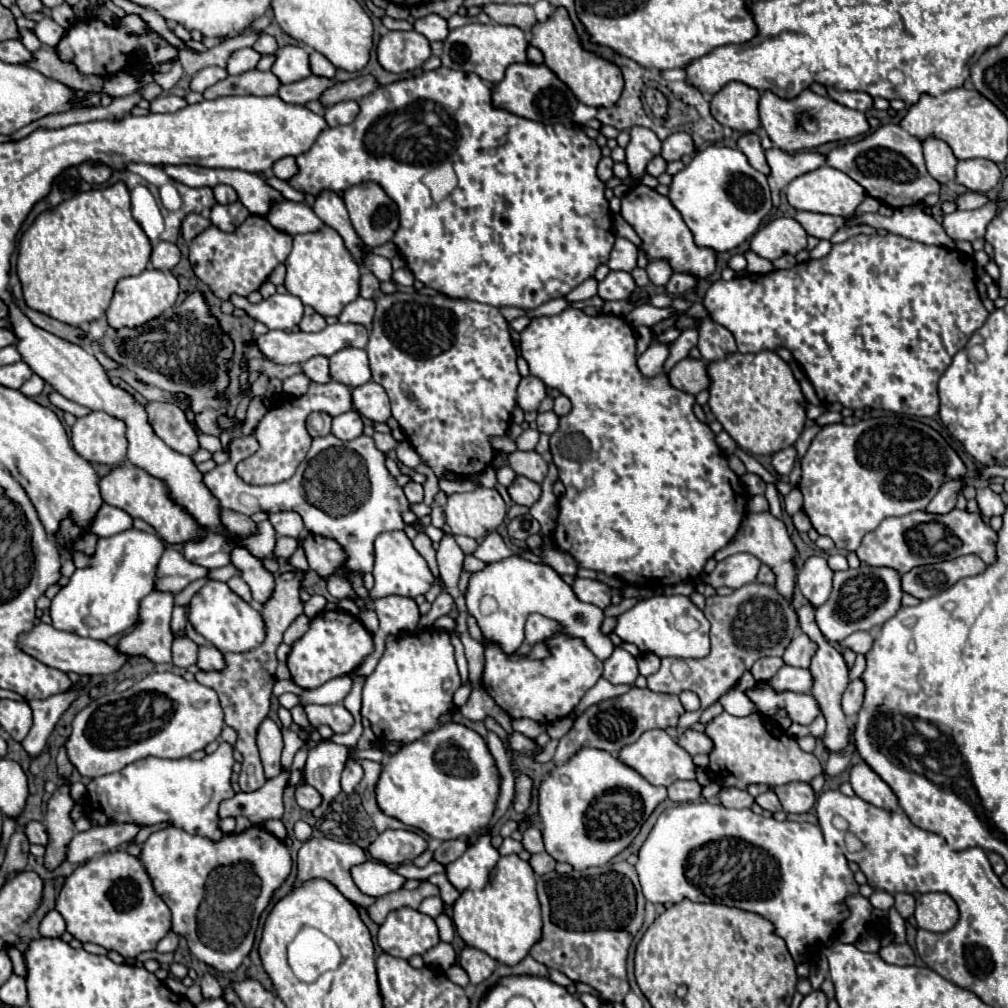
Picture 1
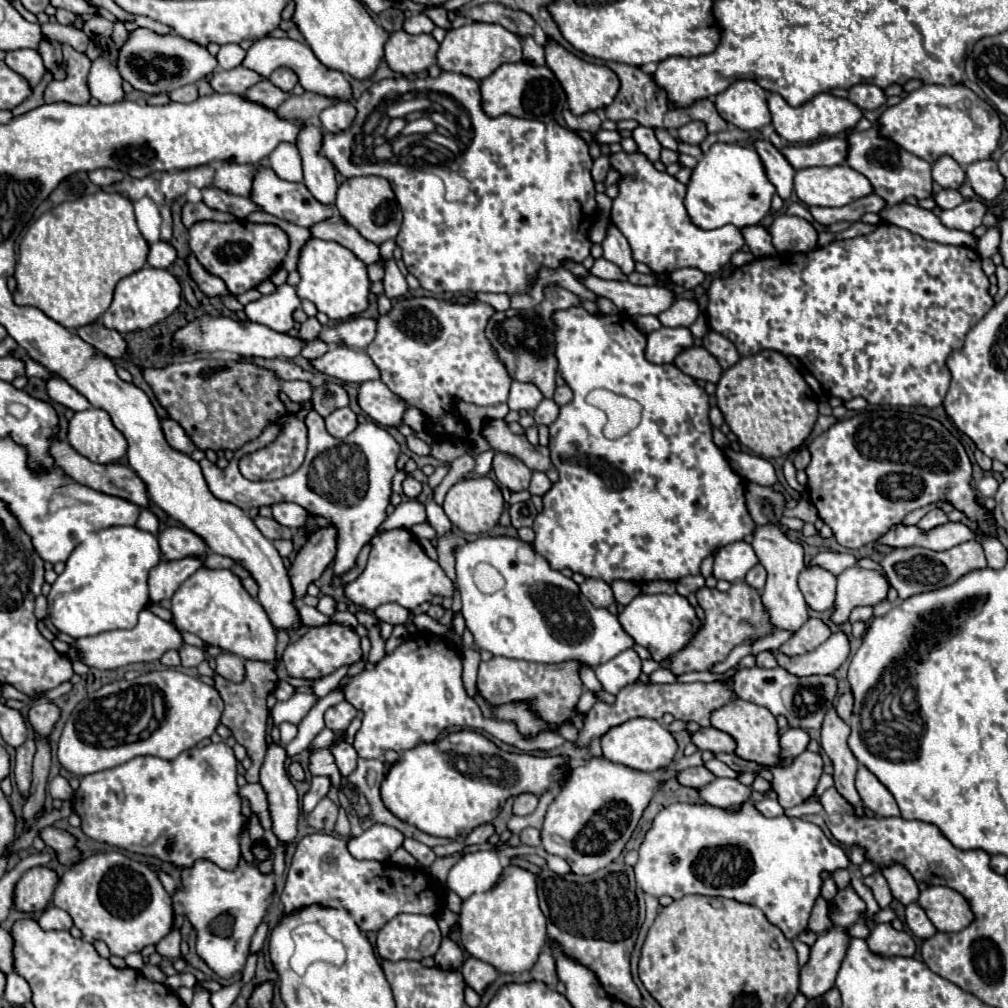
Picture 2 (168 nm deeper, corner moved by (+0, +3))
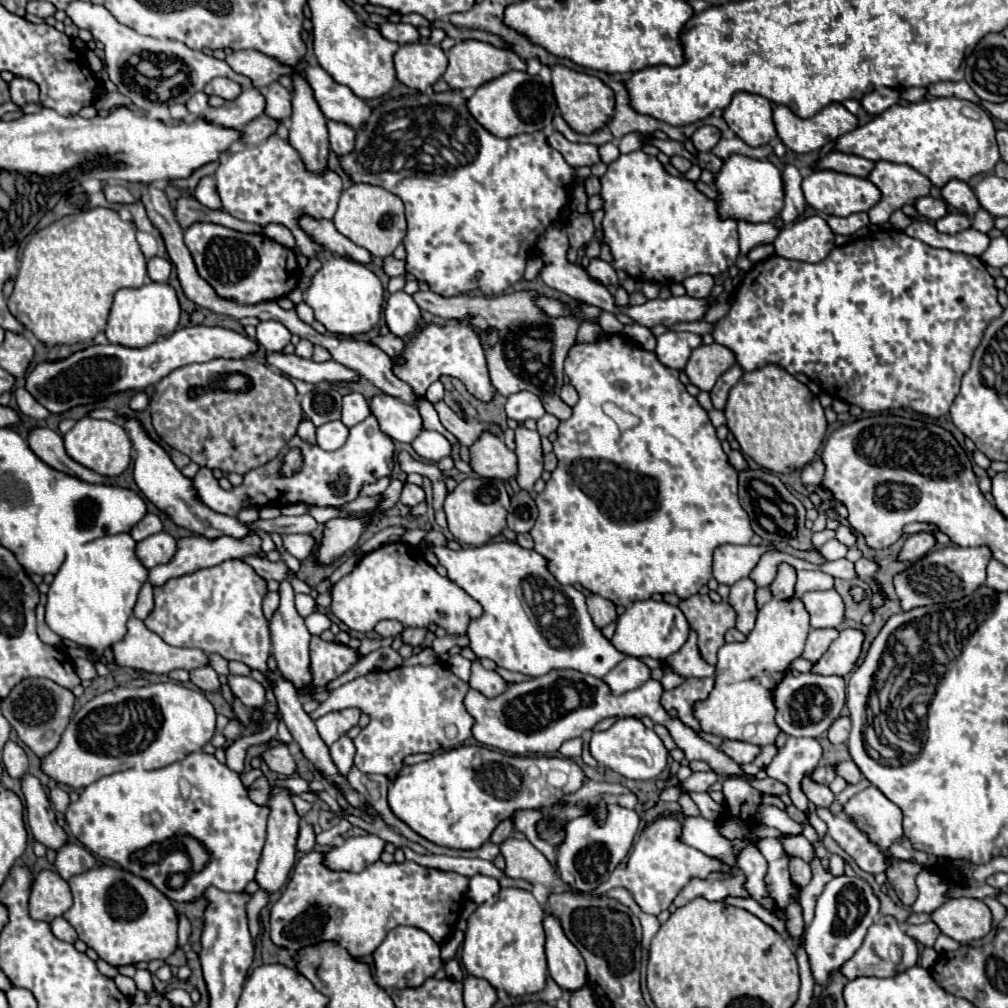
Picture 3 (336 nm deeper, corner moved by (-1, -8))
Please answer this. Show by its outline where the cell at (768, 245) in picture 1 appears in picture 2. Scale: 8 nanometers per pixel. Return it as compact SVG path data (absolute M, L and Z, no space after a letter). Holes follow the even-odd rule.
M779 215L769 227L769 233L779 253L805 253L817 245L817 229L801 217Z

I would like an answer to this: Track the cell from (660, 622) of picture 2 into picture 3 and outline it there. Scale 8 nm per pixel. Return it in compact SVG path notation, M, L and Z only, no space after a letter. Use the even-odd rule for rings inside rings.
M642 600L642 602L634 602L618 618L618 628L612 636L612 644L620 652L626 652L628 656L634 658L650 656L662 662L662 670L668 670L666 664L668 656L672 656L684 646L684 642L688 640L688 632L690 632L690 624L678 606L670 606L666 602L656 602L656 600Z

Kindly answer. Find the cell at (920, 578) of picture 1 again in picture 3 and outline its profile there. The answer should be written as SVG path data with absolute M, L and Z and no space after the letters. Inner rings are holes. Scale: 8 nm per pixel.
M946 546L926 554L924 558L914 562L910 568L894 576L894 588L900 598L902 610L912 610L912 608L928 606L928 604L954 602L972 594L978 586L986 582L986 566L990 558L992 554L986 546L978 546L978 548Z

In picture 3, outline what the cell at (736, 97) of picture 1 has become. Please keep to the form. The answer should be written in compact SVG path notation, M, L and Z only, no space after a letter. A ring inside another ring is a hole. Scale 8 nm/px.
M738 92L734 94L722 116L728 128L748 146L762 146L776 138L776 128L772 122L772 102L764 96Z

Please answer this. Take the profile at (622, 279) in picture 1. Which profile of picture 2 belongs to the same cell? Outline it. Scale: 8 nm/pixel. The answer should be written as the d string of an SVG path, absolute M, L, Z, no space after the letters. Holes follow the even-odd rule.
M603 257L595 259L595 263L591 267L591 273L597 275L597 277L601 277L601 279L615 279L615 281L625 281L627 279L623 275L623 271L615 263L611 263L611 261L603 259Z

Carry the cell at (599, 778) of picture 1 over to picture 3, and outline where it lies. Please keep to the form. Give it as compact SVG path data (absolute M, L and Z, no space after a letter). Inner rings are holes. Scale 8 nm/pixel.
M606 800L606 820L604 822L598 822L596 814L598 814L600 806L596 802L590 802L586 806L586 812L574 820L566 820L562 822L560 830L564 832L564 838L562 838L562 844L556 846L556 868L558 868L558 874L560 878L572 888L572 890L582 890L582 892L588 892L588 890L594 890L598 884L606 882L610 872L628 856L628 850L632 846L632 840L638 832L638 826L640 826L640 816L636 814L636 810L628 810L628 808L622 808L620 804L616 802L610 802Z

